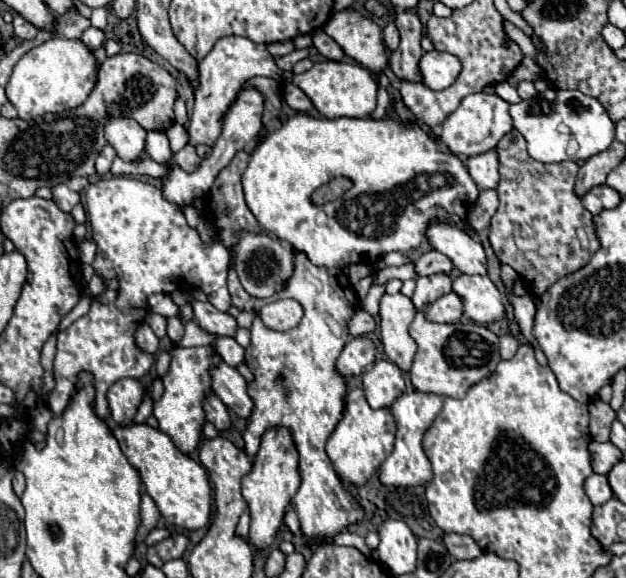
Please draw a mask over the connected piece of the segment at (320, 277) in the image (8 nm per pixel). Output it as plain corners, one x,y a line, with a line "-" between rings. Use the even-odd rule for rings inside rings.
296,253
294,263
294,275
286,289
278,293
278,299
296,299
306,309
302,323
296,329
280,333
266,329
262,319
256,317
250,327
252,341
246,347
244,363
254,375
254,381
248,383
248,395
254,401
254,409
244,431
244,451
250,457
256,453
260,435
268,425
284,425
292,431
300,453
302,483
298,493
292,497
290,507
300,519
304,543
314,551
332,543
338,533
346,531
350,525
362,523
364,519
364,509
344,487
324,451
330,433
342,419
346,397
346,379
336,373
334,365
350,339
346,321
356,313
356,309
360,309
360,301
342,269
316,267
308,257
304,257
304,253
-
278,375
282,375
284,381
278,381

